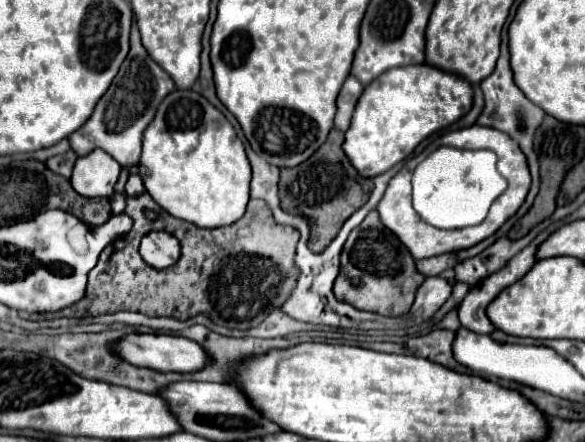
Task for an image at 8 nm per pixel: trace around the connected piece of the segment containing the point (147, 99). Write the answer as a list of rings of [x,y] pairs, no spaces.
[[[134,24],[132,36],[130,36],[130,52],[128,58],[124,60],[118,76],[110,84],[108,92],[98,100],[92,116],[88,118],[86,124],[82,124],[76,132],[70,134],[70,146],[76,152],[76,156],[84,156],[90,150],[102,148],[106,150],[120,166],[128,168],[138,164],[140,160],[140,138],[144,128],[150,124],[154,118],[154,112],[162,98],[174,90],[172,78],[148,56],[146,48],[140,44],[140,34]]]

